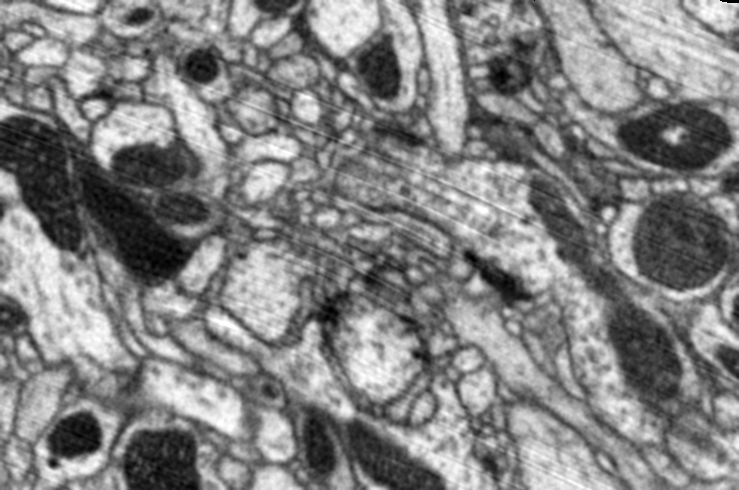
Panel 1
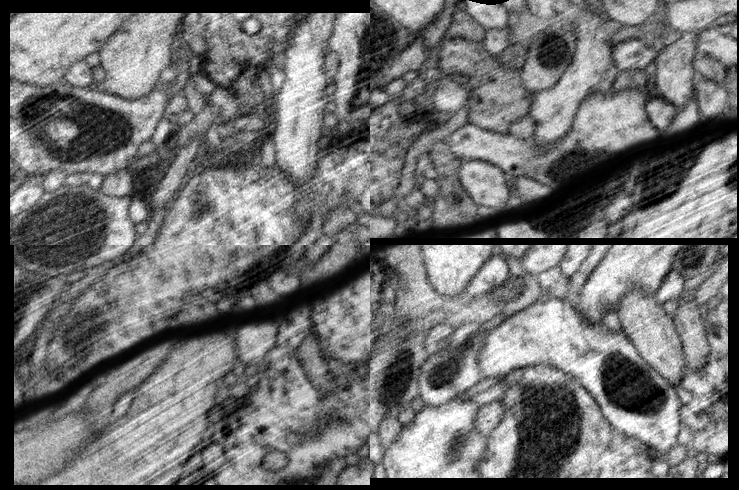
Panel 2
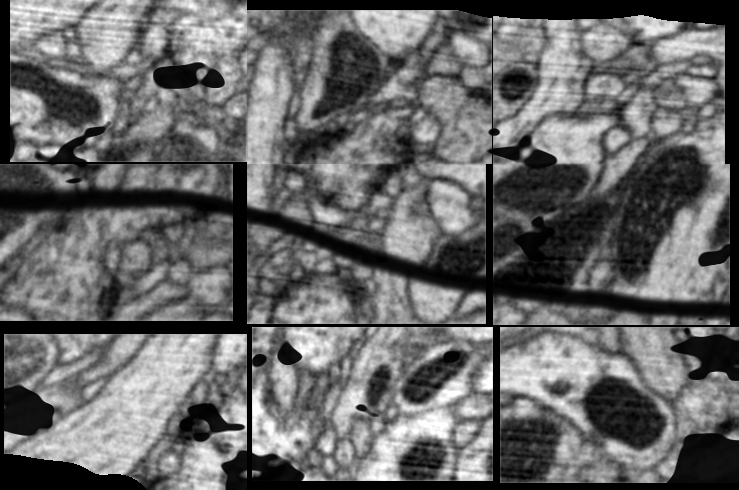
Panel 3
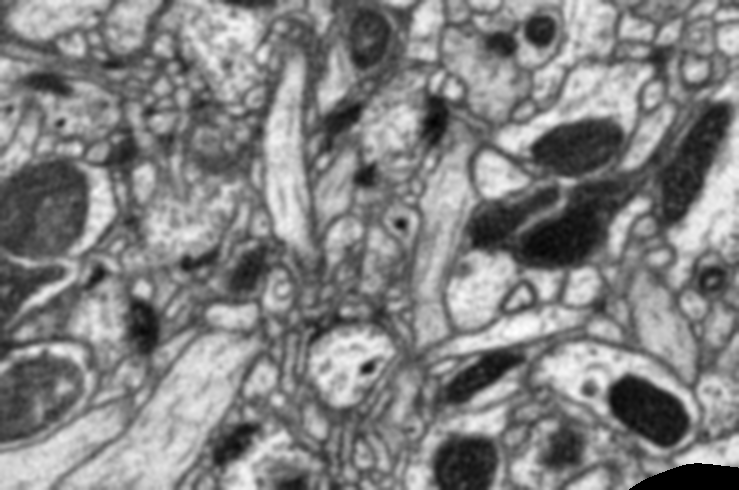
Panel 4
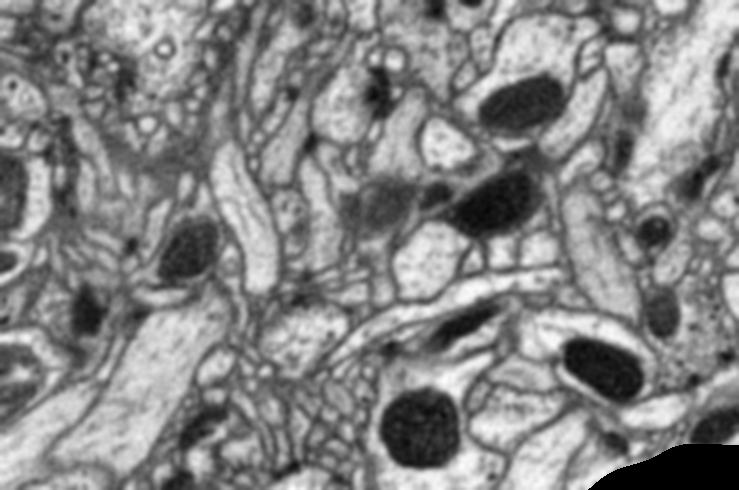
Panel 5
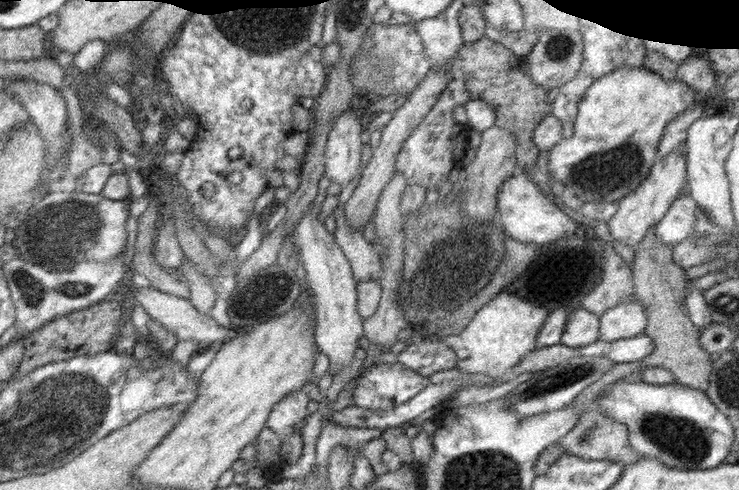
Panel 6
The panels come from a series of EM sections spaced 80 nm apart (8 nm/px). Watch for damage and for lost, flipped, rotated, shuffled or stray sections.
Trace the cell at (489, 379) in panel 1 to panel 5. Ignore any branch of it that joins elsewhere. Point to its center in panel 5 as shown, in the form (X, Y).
(218, 365)

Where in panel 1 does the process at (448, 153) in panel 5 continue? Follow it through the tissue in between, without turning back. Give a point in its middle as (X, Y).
(262, 181)

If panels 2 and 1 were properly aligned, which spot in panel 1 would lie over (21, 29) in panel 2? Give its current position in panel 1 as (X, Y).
(706, 45)

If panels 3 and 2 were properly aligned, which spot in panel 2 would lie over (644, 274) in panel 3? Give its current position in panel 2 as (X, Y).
(672, 200)

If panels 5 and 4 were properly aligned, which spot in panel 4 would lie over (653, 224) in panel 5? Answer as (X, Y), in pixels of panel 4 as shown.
(707, 269)

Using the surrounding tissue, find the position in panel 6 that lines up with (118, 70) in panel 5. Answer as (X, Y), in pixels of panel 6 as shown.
(201, 122)

